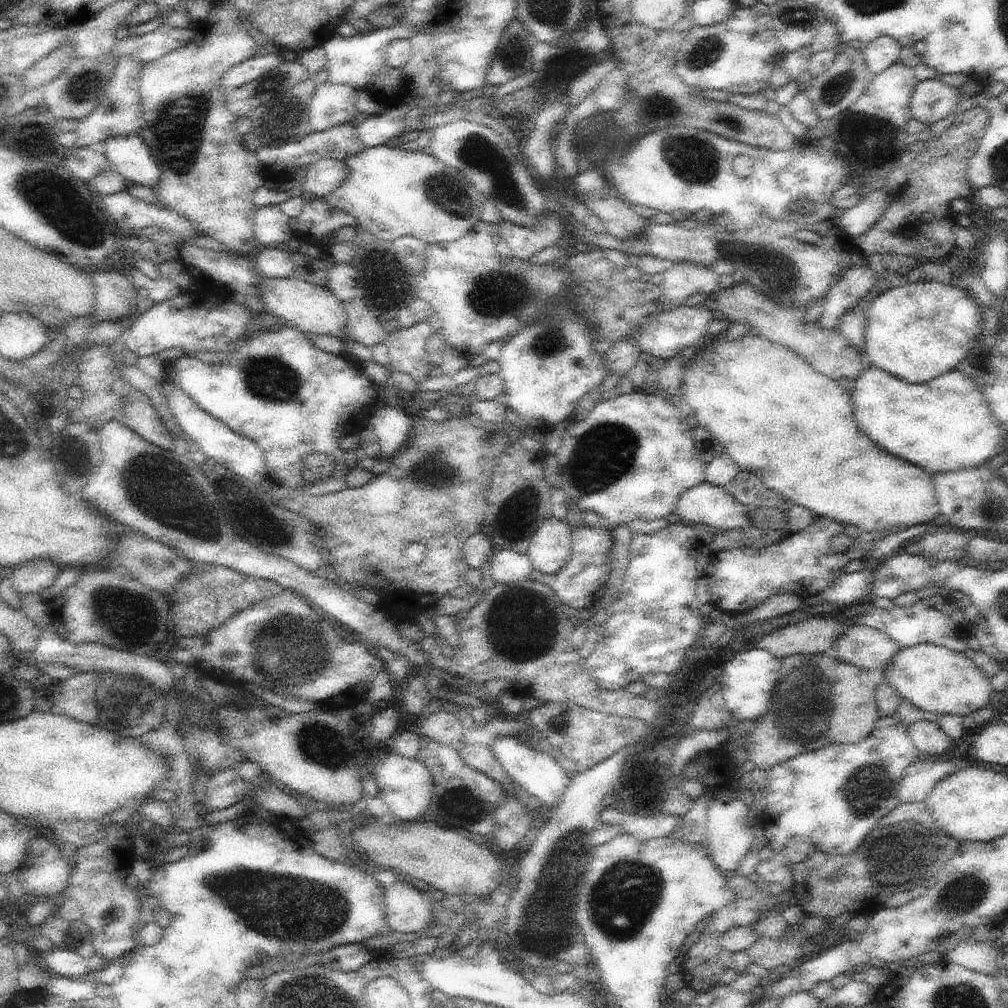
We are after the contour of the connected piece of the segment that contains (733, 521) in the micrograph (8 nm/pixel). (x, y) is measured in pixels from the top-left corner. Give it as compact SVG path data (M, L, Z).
M701 482L699 486L687 490L679 502L677 502L677 508L673 512L673 518L677 522L683 522L687 526L701 526L701 524L707 524L711 528L717 528L719 532L727 532L727 530L749 530L753 526L753 520L751 520L751 514L745 510L745 506L741 502L737 502L727 488L721 488L721 486L713 486L709 482Z

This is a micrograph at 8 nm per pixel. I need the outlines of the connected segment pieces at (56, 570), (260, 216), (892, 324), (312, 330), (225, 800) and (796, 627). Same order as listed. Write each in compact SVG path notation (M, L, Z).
M27 562L21 568L13 570L11 590L17 592L19 598L25 594L41 594L61 572L63 570L59 566L53 566L53 562Z
M265 206L255 216L255 238L259 248L273 248L283 246L285 242L295 236L293 230L289 230L289 216L281 212L279 206Z
M915 282L879 294L867 310L865 352L871 366L909 384L931 382L955 370L981 338L983 312L965 288L941 282Z
M291 276L281 280L265 278L259 284L259 292L261 292L263 304L267 306L267 312L279 318L279 322L303 332L305 336L317 336L317 338L325 336L325 338L347 340L347 312L343 308L343 302L339 302L329 288L295 280Z
M221 770L207 782L205 796L199 810L213 812L213 810L233 806L241 802L247 790L249 790L249 784L237 776L237 770Z
M813 616L763 636L755 648L767 650L781 660L799 654L831 654L841 634L845 634L845 630L839 622L829 616Z

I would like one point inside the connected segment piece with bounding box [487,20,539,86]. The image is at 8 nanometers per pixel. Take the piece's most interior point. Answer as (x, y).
(513, 55)

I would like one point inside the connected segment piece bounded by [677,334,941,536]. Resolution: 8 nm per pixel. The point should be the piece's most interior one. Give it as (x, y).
(778, 418)

